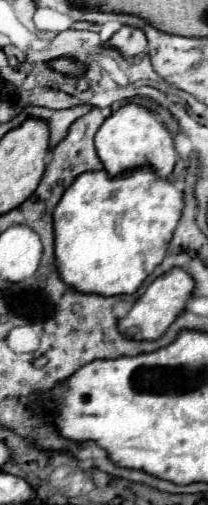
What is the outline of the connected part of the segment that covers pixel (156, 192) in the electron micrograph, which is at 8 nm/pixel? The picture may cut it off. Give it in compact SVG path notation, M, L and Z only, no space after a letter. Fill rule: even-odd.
M151 166L133 168L119 176L109 176L105 170L83 172L65 190L53 214L55 258L59 262L61 280L65 280L65 284L73 284L79 292L97 292L101 296L135 294L143 280L165 258L183 206L183 190L175 186L173 178L161 178Z

